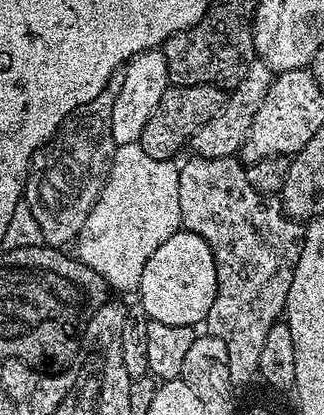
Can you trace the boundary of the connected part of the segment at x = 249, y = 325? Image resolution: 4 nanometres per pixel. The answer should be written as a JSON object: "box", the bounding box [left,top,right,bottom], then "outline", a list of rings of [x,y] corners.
{"box":[178,157,306,385],"outline":[[[190,157],[190,160],[186,164],[184,162],[181,164],[178,172],[178,180],[180,181],[180,217],[182,218],[182,227],[185,230],[196,233],[200,237],[204,237],[204,241],[208,241],[208,249],[212,249],[212,257],[216,261],[216,281],[218,282],[218,288],[216,289],[216,297],[212,301],[212,309],[208,309],[204,320],[205,330],[209,334],[220,337],[220,341],[224,341],[224,349],[228,349],[228,373],[230,374],[231,384],[239,385],[238,383],[246,383],[250,378],[255,378],[258,375],[260,352],[264,349],[266,327],[270,326],[270,321],[274,319],[274,315],[279,315],[282,310],[286,309],[288,289],[292,285],[292,277],[294,276],[294,270],[302,252],[301,243],[306,240],[306,232],[299,220],[292,219],[286,214],[281,202],[275,196],[256,193],[256,189],[252,189],[252,185],[248,185],[246,167],[237,158],[199,159],[197,157]]]}

